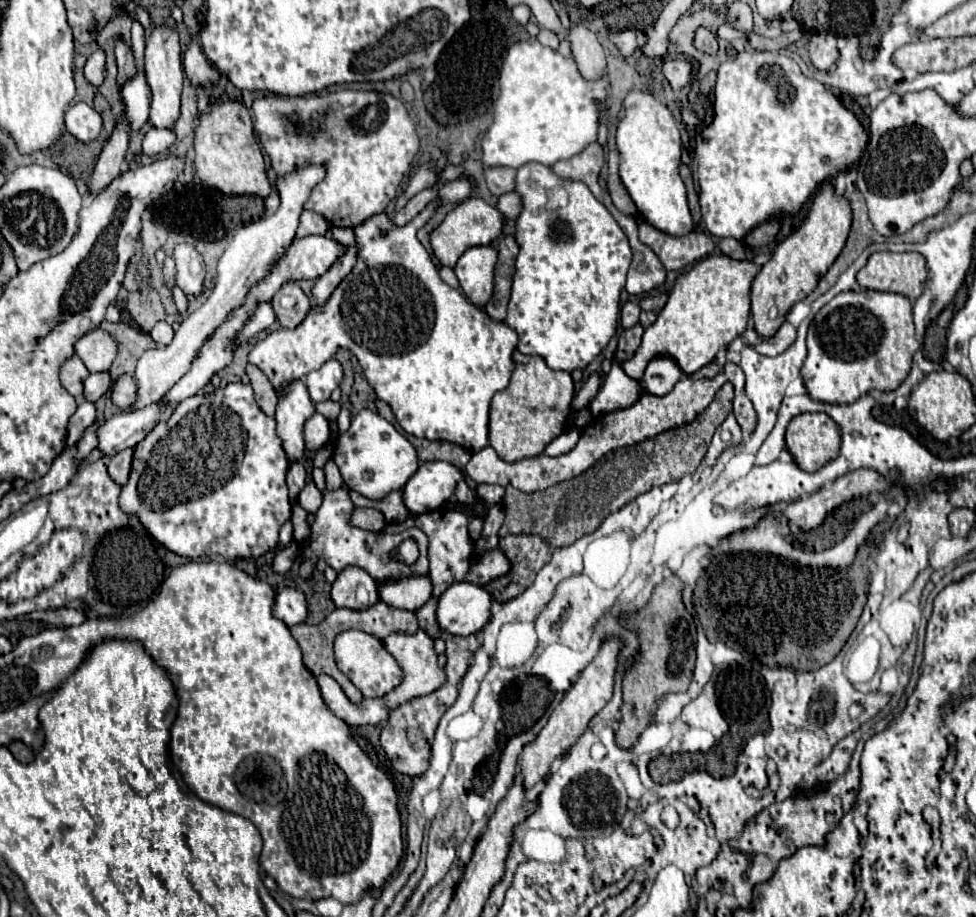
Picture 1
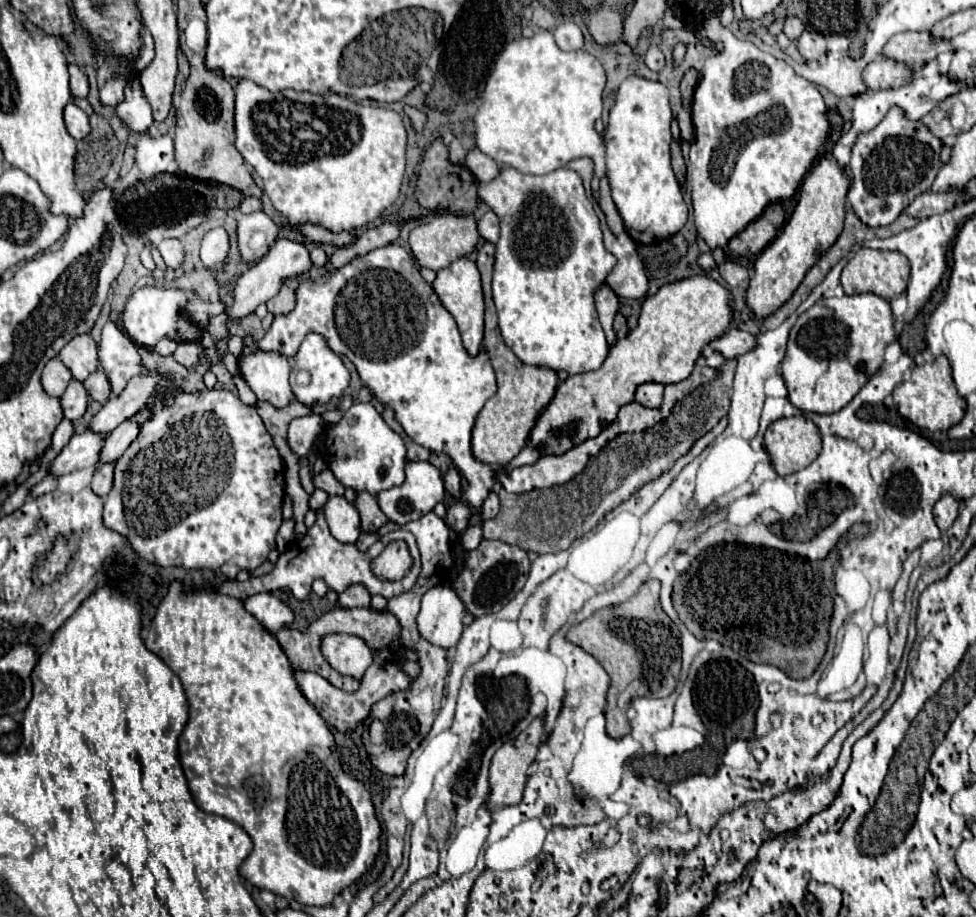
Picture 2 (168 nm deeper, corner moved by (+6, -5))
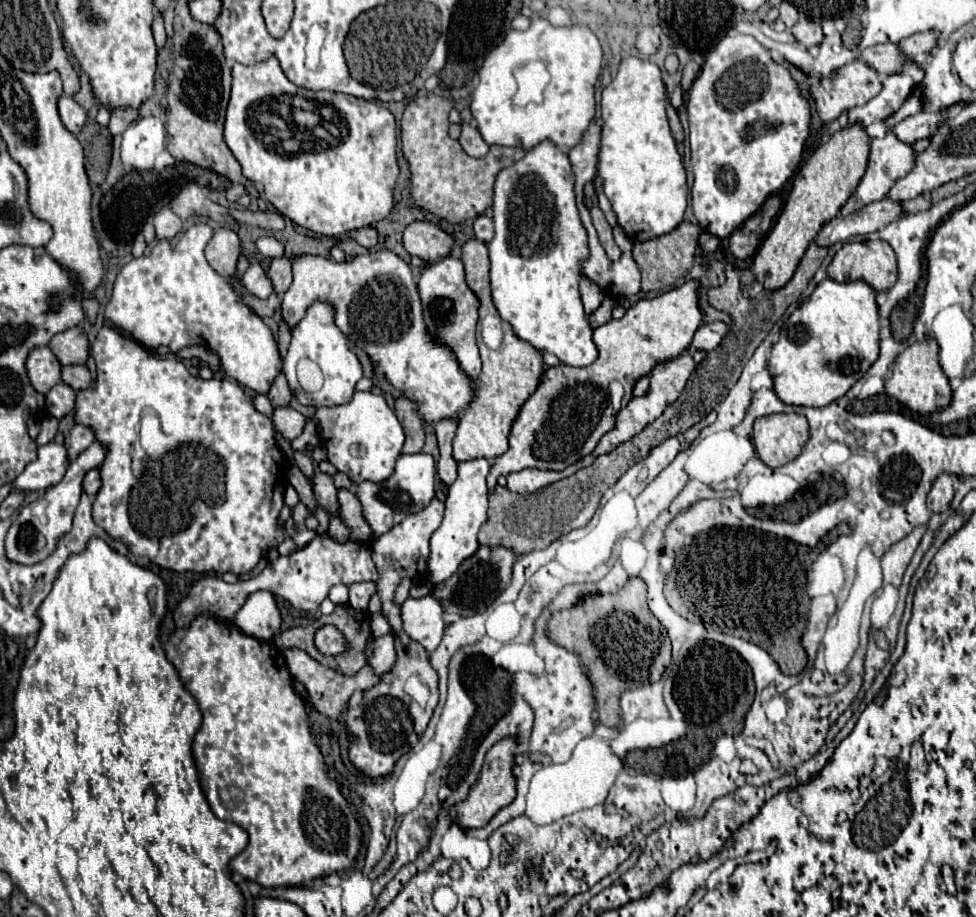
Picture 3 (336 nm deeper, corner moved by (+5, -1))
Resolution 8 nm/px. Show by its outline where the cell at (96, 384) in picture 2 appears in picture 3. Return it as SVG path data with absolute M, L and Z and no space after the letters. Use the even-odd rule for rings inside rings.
M62 366L62 382L78 392L92 384L92 374L86 366Z

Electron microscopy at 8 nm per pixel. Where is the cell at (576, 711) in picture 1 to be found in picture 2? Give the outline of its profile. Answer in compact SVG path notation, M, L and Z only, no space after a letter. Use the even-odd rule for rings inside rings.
M539 716L529 724L529 728L525 732L521 732L515 740L503 744L495 752L491 770L489 770L489 780L491 780L491 794L487 800L489 808L491 806L511 806L511 804L521 802L521 796L523 796L523 790L527 784L527 768L537 758L537 752L543 744L543 738L541 738L543 734L545 734L545 722L543 722L543 716Z

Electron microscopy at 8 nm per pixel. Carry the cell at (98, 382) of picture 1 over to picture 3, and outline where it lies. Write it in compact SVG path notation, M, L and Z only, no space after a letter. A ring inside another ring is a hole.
M56 384L48 390L46 394L46 404L44 404L44 412L48 416L54 416L54 418L64 418L66 414L72 412L72 406L74 406L74 400L76 400L76 392L70 388L70 386L64 386L64 384Z

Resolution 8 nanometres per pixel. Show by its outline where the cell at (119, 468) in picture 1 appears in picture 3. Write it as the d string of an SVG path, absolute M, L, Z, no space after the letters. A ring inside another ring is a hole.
M96 468L88 470L86 476L84 476L84 482L82 482L82 490L88 494L88 496L94 496L98 490L100 490L100 472Z

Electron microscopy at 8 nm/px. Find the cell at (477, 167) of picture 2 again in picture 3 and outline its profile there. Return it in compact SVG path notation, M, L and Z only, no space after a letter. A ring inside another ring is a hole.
M462 122L462 134L460 134L460 144L464 148L466 154L474 156L474 158L480 158L488 152L488 144L484 142L482 134L478 132L476 126L468 124L468 122Z

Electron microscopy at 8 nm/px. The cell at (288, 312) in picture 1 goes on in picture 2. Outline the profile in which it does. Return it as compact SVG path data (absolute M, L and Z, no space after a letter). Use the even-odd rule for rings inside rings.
M287 284L281 286L279 294L275 298L271 298L271 302L267 302L267 310L275 316L289 314L293 308L295 308L295 292Z

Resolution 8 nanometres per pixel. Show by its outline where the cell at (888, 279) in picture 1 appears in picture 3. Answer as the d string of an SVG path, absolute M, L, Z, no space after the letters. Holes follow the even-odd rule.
M880 240L848 242L828 264L828 278L836 282L864 280L876 292L884 292L896 282L896 256Z

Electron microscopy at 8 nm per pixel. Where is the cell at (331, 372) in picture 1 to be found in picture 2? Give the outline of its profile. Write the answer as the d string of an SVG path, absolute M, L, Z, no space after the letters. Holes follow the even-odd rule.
M307 334L307 338L303 340L299 352L295 354L295 358L291 358L291 364L293 366L293 374L291 374L291 386L293 386L293 392L295 392L295 398L301 402L301 404L307 404L307 406L313 406L313 404L327 404L333 396L341 396L343 390L349 386L349 372L347 368L343 366L341 358L329 350L329 346L325 344L325 340L319 336L319 334ZM299 370L305 370L311 374L311 382L307 386L299 386L295 382L295 374Z

